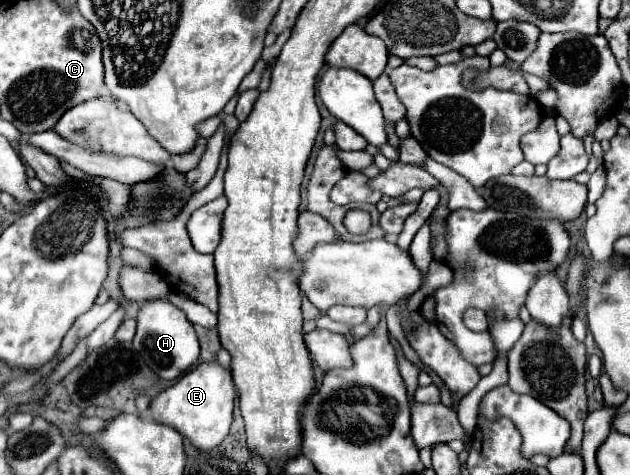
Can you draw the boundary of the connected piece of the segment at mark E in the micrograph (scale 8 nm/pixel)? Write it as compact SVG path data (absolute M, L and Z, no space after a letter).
M202 363L196 369L188 371L180 381L172 387L164 389L150 401L150 415L156 423L168 425L176 429L182 437L186 437L196 449L210 451L218 447L228 435L232 423L236 389L232 383L232 375L228 369L214 363Z

